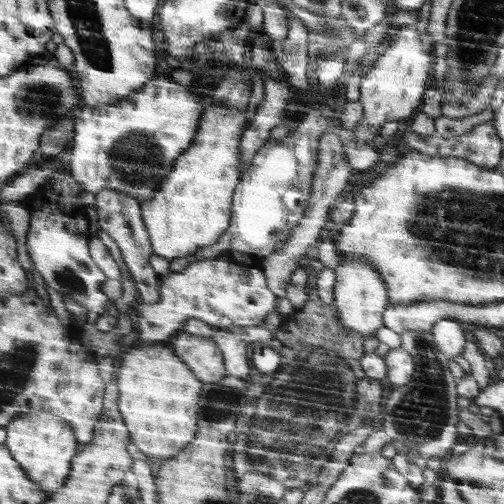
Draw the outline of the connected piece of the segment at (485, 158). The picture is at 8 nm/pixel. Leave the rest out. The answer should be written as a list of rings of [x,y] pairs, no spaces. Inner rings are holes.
[[[494,120],[478,124],[468,133],[456,137],[451,134],[450,138],[442,138],[442,135],[436,131],[426,139],[420,139],[415,132],[411,130],[410,122],[401,122],[399,124],[400,132],[402,132],[402,142],[427,156],[438,157],[455,157],[466,161],[473,162],[476,165],[481,165],[482,168],[497,168],[503,150],[503,143],[500,141],[497,130],[494,127]],[[402,125],[404,128],[402,128]]]

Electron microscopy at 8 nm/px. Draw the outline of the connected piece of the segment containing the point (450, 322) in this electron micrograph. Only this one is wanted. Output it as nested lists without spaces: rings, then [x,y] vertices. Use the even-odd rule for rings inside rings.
[[[446,318],[438,321],[430,331],[437,347],[451,362],[453,358],[463,354],[464,344],[466,344],[465,331],[463,330],[463,324],[455,318]]]

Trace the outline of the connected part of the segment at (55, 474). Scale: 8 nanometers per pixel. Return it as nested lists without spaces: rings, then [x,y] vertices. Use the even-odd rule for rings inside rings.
[[[33,412],[14,419],[7,426],[7,431],[7,445],[35,483],[49,492],[50,496],[66,486],[81,442],[74,427],[65,418],[51,412]]]

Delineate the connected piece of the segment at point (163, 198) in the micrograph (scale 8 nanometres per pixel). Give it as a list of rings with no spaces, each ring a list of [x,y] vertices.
[[[220,104],[212,105],[207,110],[198,127],[198,138],[194,145],[178,159],[169,178],[162,182],[164,185],[160,185],[155,197],[148,202],[142,202],[142,212],[145,216],[146,228],[153,240],[155,254],[169,261],[194,255],[204,247],[218,244],[222,236],[229,231],[233,224],[235,194],[245,167],[241,162],[240,145],[241,136],[246,128],[246,113],[236,114],[228,108],[222,108]]]

